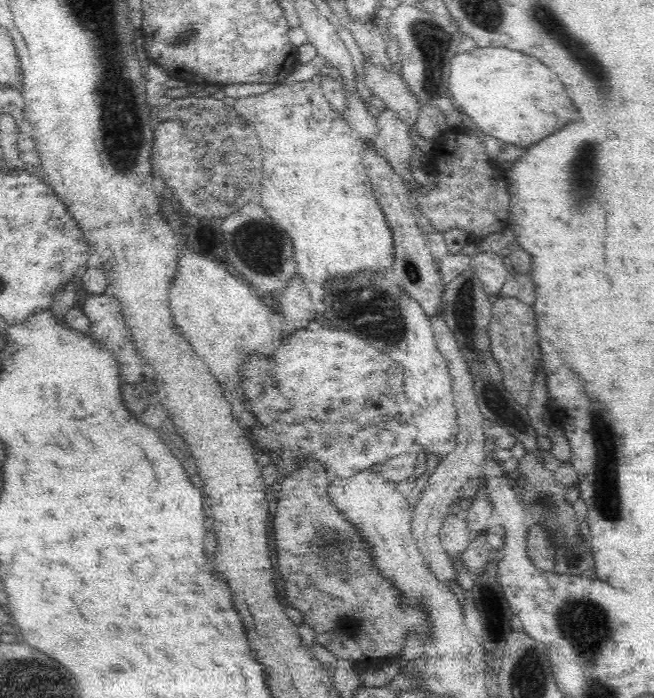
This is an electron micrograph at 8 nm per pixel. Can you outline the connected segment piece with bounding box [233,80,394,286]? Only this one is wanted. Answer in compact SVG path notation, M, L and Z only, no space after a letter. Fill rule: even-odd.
M302 81L291 85L276 84L274 89L266 92L266 94L242 97L236 99L233 110L242 114L252 127L259 138L259 147L262 151L262 164L264 164L264 179L260 187L260 198L262 198L261 207L274 218L282 226L285 232L288 232L294 254L296 254L296 272L305 282L314 282L318 286L322 286L326 280L330 278L346 278L346 274L356 274L358 270L374 270L376 274L382 274L386 268L390 268L394 262L393 237L389 226L387 225L384 213L377 203L377 199L373 195L372 183L368 178L365 167L362 163L363 147L358 137L355 135L354 129L350 124L346 114L338 113L330 107L328 100L325 98L320 84L313 81Z

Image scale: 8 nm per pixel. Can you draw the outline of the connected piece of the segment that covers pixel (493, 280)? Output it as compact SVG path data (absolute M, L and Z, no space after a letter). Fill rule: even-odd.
M477 252L471 257L471 268L482 283L484 292L492 299L499 297L504 282L510 276L504 258L493 252Z

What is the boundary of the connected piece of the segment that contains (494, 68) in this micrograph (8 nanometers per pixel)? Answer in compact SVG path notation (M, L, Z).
M476 47L470 51L456 53L450 61L448 89L458 110L468 114L484 134L523 149L546 138L546 134L560 130L566 122L578 118L578 110L574 110L574 104L566 96L566 90L554 72L550 72L536 58L506 50L504 47Z

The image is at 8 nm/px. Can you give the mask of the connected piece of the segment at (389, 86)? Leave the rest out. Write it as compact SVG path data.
M366 57L363 60L363 80L370 92L378 95L389 110L398 113L404 125L412 127L415 133L420 105L416 96L408 89L399 67L380 69L370 63Z

